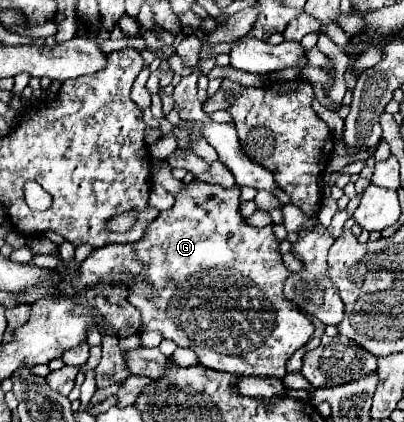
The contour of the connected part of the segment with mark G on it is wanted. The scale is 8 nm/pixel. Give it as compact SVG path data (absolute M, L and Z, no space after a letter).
M160 161L160 167L158 167L158 173L154 177L156 183L160 183L166 191L174 193L176 197L176 203L172 209L168 211L162 211L148 227L146 227L146 233L142 235L142 239L134 245L106 245L106 247L100 247L100 249L94 249L80 265L78 265L78 271L74 269L72 273L64 273L62 275L62 295L78 295L94 285L126 285L128 287L128 303L134 305L140 313L142 313L142 323L144 323L144 331L162 331L162 335L170 341L174 341L178 347L188 347L192 349L196 355L198 355L198 361L200 365L208 367L208 369L214 369L214 371L220 371L220 369L246 369L244 373L234 373L234 375L268 375L268 377L278 377L282 379L286 375L286 361L294 355L294 351L298 351L314 333L314 325L312 321L302 313L298 311L290 301L286 301L282 297L282 287L284 287L284 281L288 279L290 271L284 267L282 263L282 255L278 251L278 241L276 241L276 235L272 231L272 225L268 227L262 227L262 229L256 229L256 227L250 227L244 217L240 215L240 189L238 187L232 187L232 189L224 189L224 187L218 187L218 185L208 185L208 183L200 183L200 181L192 181L188 187L182 185L182 181L174 179L172 177L172 171L170 171L170 165L166 161Z

